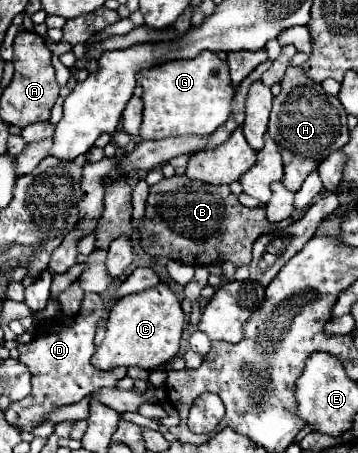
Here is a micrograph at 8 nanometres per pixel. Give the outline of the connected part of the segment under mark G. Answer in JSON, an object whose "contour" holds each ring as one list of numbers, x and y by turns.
{"contour":[[201,52,193,60,165,62,165,66,155,66,141,70,137,74,137,84,143,88,143,124,141,138,145,134,211,134,221,124,227,122,231,114,231,100,235,88,231,86,229,66,215,52]]}

